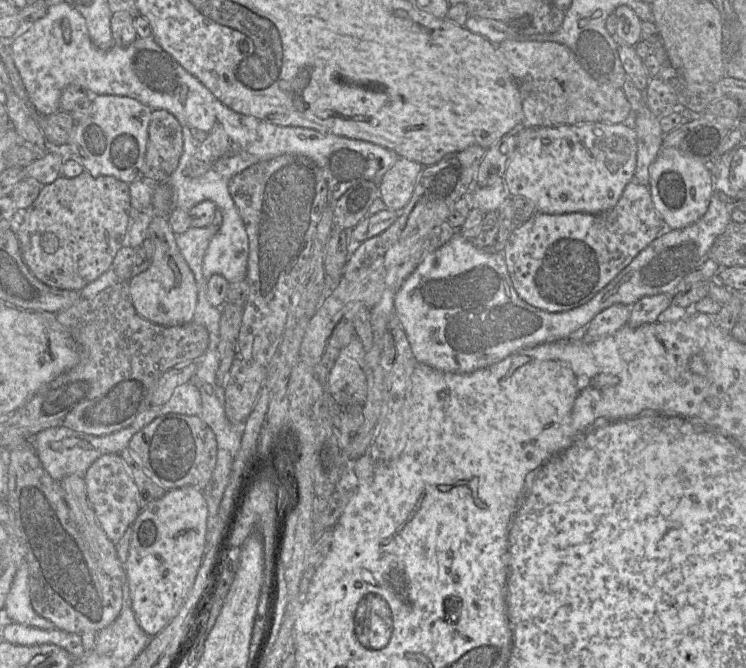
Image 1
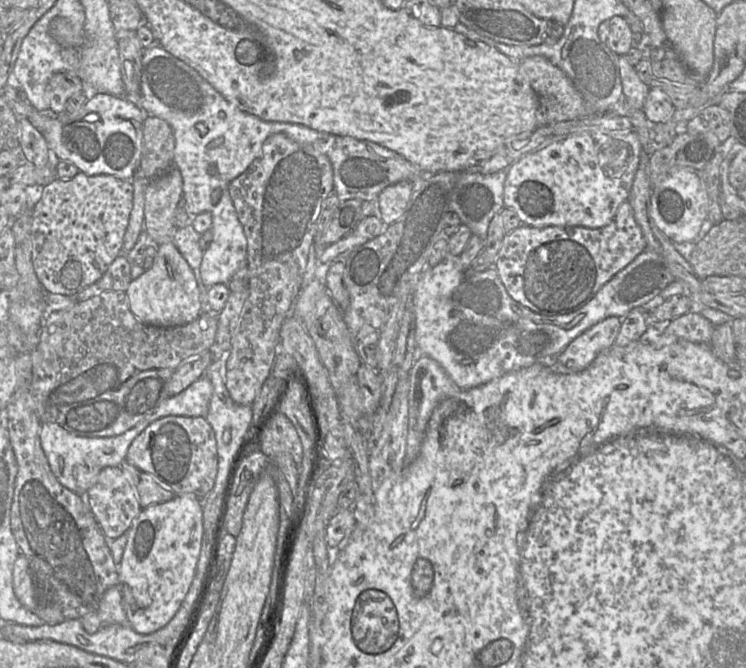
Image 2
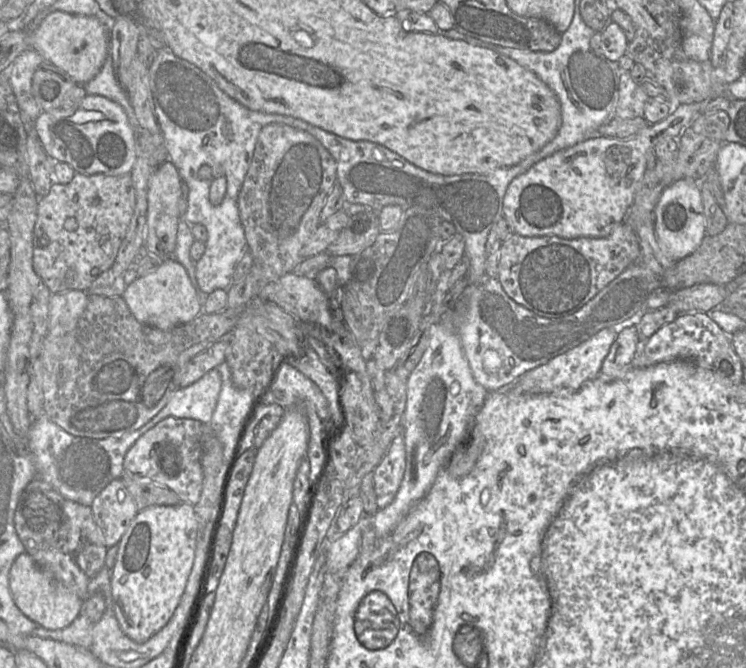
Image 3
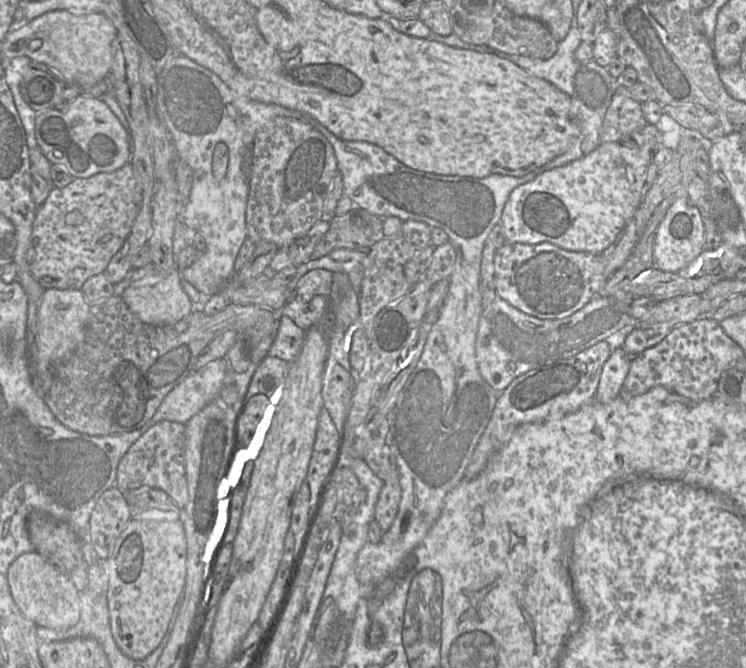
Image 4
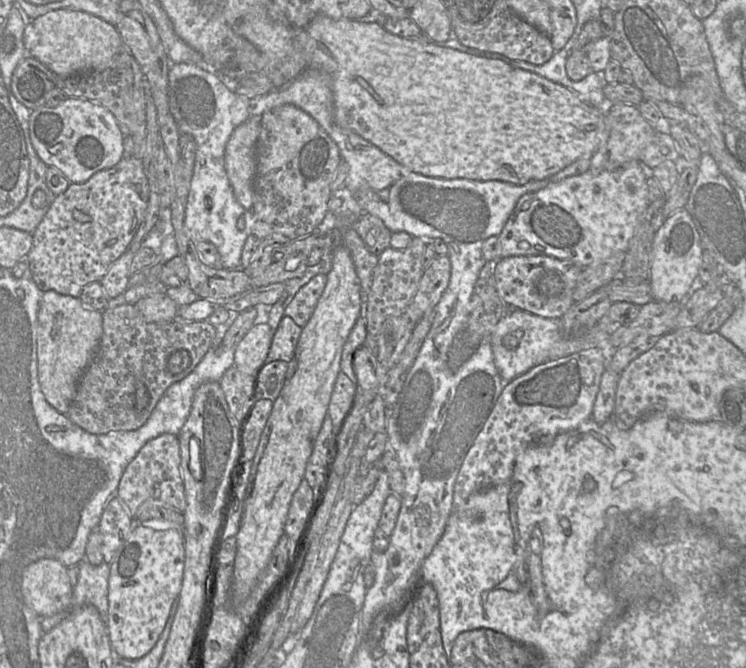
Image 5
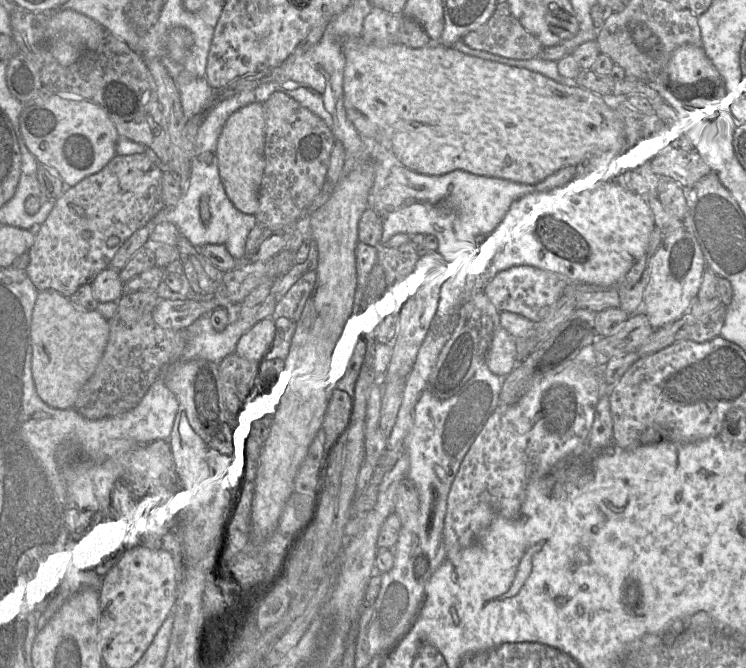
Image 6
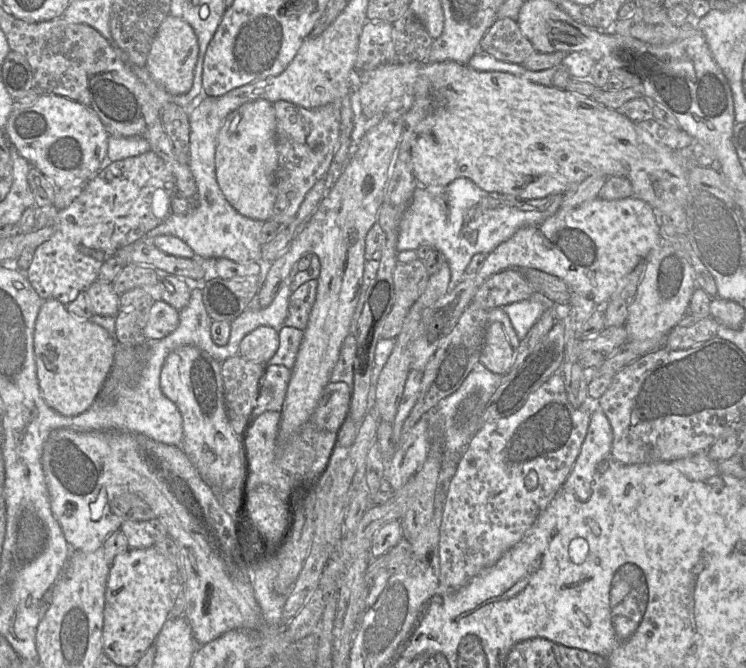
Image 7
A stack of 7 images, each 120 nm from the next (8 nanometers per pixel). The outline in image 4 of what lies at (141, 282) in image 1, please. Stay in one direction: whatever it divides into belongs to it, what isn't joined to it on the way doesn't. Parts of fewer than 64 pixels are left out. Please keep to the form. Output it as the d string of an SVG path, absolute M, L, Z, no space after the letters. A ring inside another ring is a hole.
M175 269L153 286L129 287L122 299L145 324L174 324L195 310L182 287L181 278L181 271Z

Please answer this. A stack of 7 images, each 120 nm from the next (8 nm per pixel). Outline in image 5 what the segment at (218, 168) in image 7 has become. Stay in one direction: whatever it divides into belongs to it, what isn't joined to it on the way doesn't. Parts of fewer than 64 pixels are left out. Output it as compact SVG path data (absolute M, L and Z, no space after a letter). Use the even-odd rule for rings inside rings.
M261 116L249 117L232 132L226 147L224 166L238 203L252 209L256 175L256 144L261 130Z

